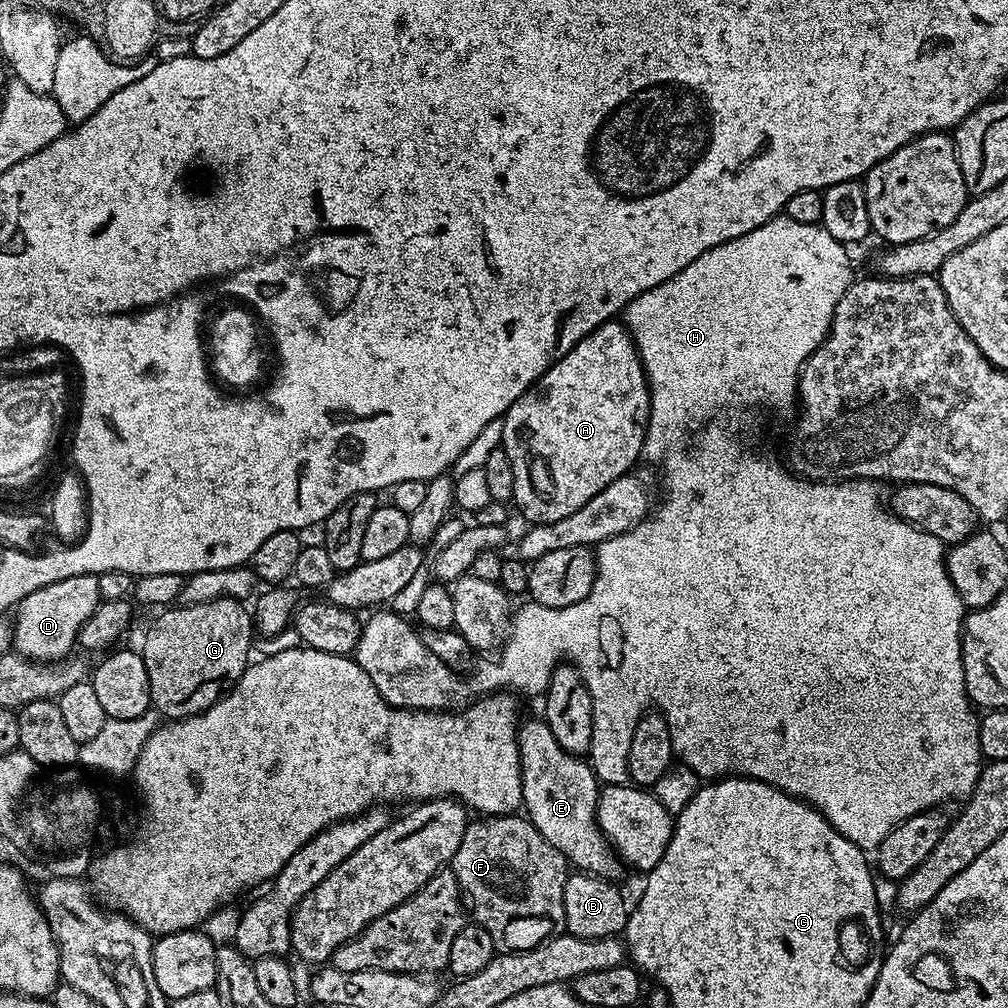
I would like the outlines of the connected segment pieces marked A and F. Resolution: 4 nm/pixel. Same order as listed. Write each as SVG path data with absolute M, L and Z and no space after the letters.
M609 322L603 324L595 332L592 332L586 338L582 338L582 342L578 342L578 346L574 346L574 350L570 350L561 360L550 365L540 375L539 380L529 388L528 392L522 394L522 398L518 398L518 402L514 402L510 406L510 410L505 412L502 417L504 422L502 426L502 447L506 458L510 458L510 466L514 466L512 500L514 504L520 507L521 514L528 519L527 523L529 525L549 524L550 522L558 522L558 518L570 518L570 514L574 514L574 510L582 510L582 506L586 506L586 502L590 502L590 498L594 498L594 494L606 490L606 486L610 486L610 482L614 482L620 476L629 475L633 471L632 463L636 459L638 461L641 459L644 450L644 435L648 429L649 414L648 379L644 376L644 367L640 361L636 344L628 335L623 323Z
M523 815L484 816L476 819L469 823L450 865L458 878L460 895L471 923L485 927L500 952L525 952L551 940L553 936L561 935L565 931L566 922L564 895L570 875L568 859L557 848L550 846L550 842L542 838L532 821Z

